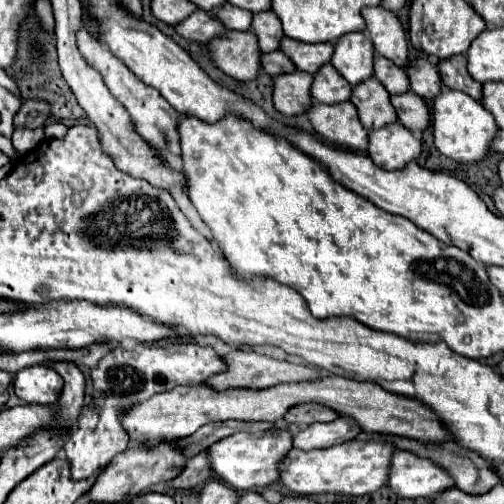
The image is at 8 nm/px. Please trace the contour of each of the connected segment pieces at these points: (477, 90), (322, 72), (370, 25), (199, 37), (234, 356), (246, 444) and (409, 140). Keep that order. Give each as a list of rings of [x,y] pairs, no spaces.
[[[456,55],[456,57],[450,57],[450,59],[442,59],[438,63],[438,73],[440,73],[440,79],[442,79],[442,83],[446,87],[464,91],[466,95],[470,95],[476,101],[480,101],[480,97],[482,97],[482,85],[468,75],[466,57],[464,55]]]
[[[324,63],[314,73],[312,101],[328,103],[328,105],[342,103],[342,101],[350,101],[350,93],[352,93],[352,87],[348,85],[348,81],[342,81],[338,71],[330,63]]]
[[[364,7],[362,17],[366,21],[366,33],[372,39],[374,51],[390,59],[398,67],[408,63],[408,41],[406,31],[400,27],[400,21],[394,13],[388,13],[384,7]]]
[[[198,9],[190,17],[186,17],[186,21],[180,21],[178,25],[174,25],[174,29],[184,39],[206,43],[206,41],[210,41],[210,37],[222,35],[226,27],[220,21],[216,21],[214,17],[210,17],[206,11]]]
[[[230,351],[228,355],[224,355],[224,361],[228,361],[228,369],[226,373],[218,373],[216,377],[208,377],[208,381],[204,381],[204,385],[212,385],[212,389],[264,389],[264,387],[272,387],[272,385],[280,385],[280,383],[298,383],[298,381],[310,381],[310,379],[318,379],[320,375],[316,371],[312,371],[310,367],[304,365],[294,365],[288,361],[278,361],[266,355],[258,355],[256,351]]]
[[[264,431],[264,433],[236,433],[226,437],[224,441],[214,443],[208,449],[208,459],[214,469],[214,475],[236,487],[238,491],[244,489],[258,489],[266,487],[276,481],[276,465],[280,465],[280,457],[292,449],[292,433],[290,431]]]
[[[400,123],[368,131],[368,155],[386,171],[402,169],[408,161],[414,161],[420,151],[422,143]]]

